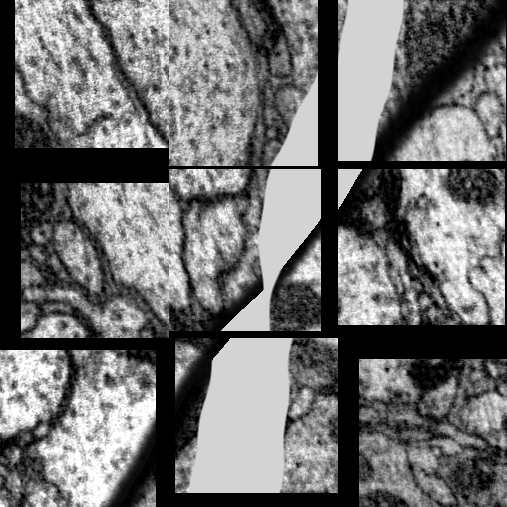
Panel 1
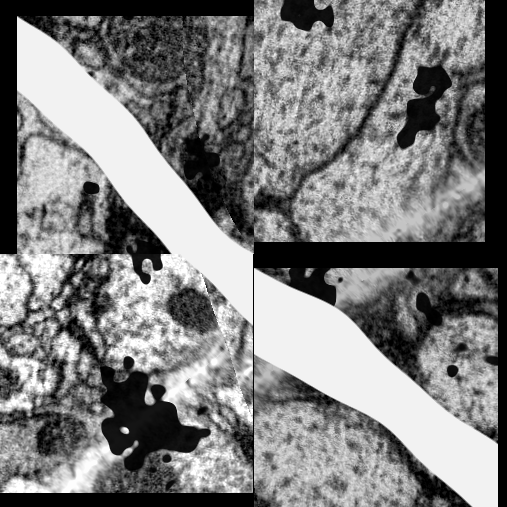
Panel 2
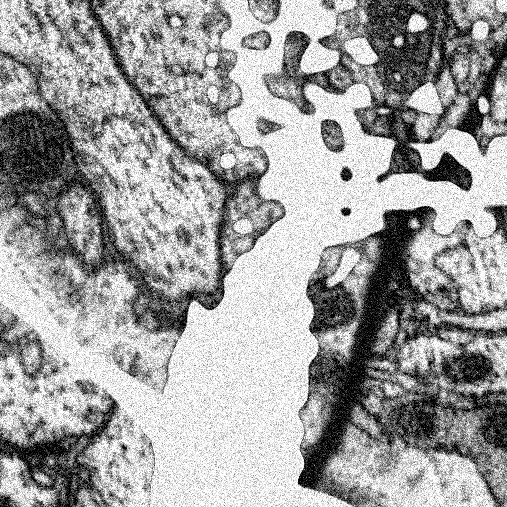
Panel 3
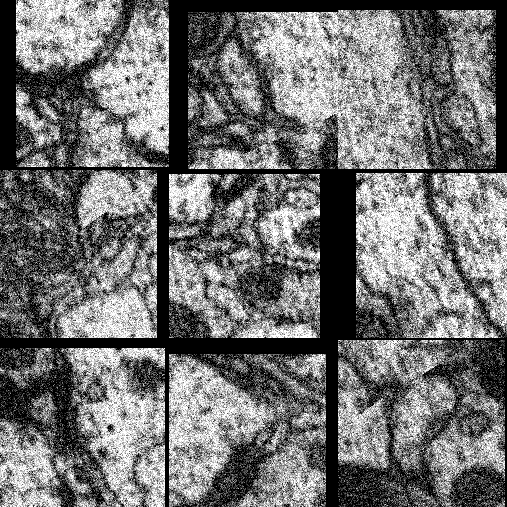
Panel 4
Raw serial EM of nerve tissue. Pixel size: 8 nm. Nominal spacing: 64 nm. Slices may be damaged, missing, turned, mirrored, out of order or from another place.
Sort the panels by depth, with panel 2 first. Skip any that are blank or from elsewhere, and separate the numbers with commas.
2, 4, 1, 3

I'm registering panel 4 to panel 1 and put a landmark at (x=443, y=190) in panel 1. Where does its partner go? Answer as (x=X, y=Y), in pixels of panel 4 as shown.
(x=118, y=386)

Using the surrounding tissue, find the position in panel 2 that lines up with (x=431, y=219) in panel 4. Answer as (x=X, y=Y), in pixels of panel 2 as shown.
(x=423, y=18)

